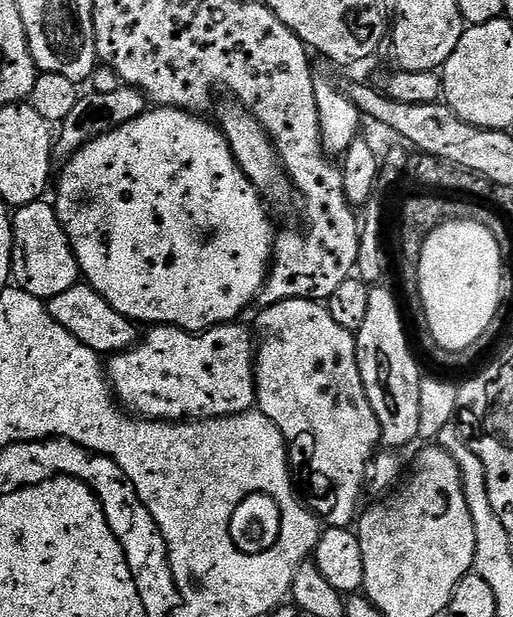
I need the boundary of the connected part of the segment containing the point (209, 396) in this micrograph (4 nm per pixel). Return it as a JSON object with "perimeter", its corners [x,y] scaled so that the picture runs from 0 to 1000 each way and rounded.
{"perimeter":[[[468,522],[427,525],[388,541],[337,532],[333,525],[290,530],[271,554],[209,585],[207,608],[228,650],[267,676],[337,684],[421,681],[427,674],[485,666],[499,653],[495,545],[472,527]]]}

